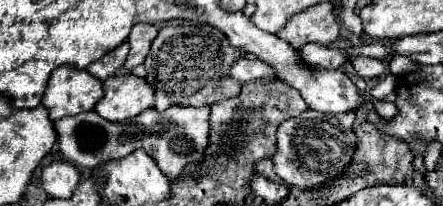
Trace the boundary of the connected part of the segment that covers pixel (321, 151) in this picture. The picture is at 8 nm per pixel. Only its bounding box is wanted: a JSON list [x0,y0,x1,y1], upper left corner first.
[271,109,357,189]

